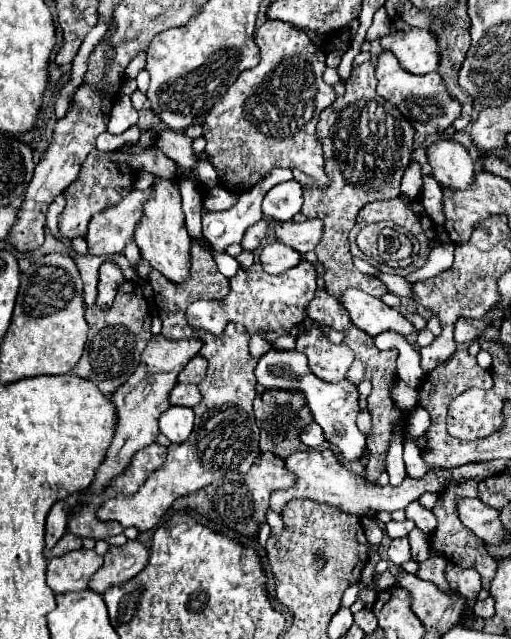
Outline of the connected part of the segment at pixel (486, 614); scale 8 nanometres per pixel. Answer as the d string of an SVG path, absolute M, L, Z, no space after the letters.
M488 597L486 601L478 601L474 605L474 613L478 613L484 619L490 619L492 617L492 611L494 611L494 599L492 597Z

